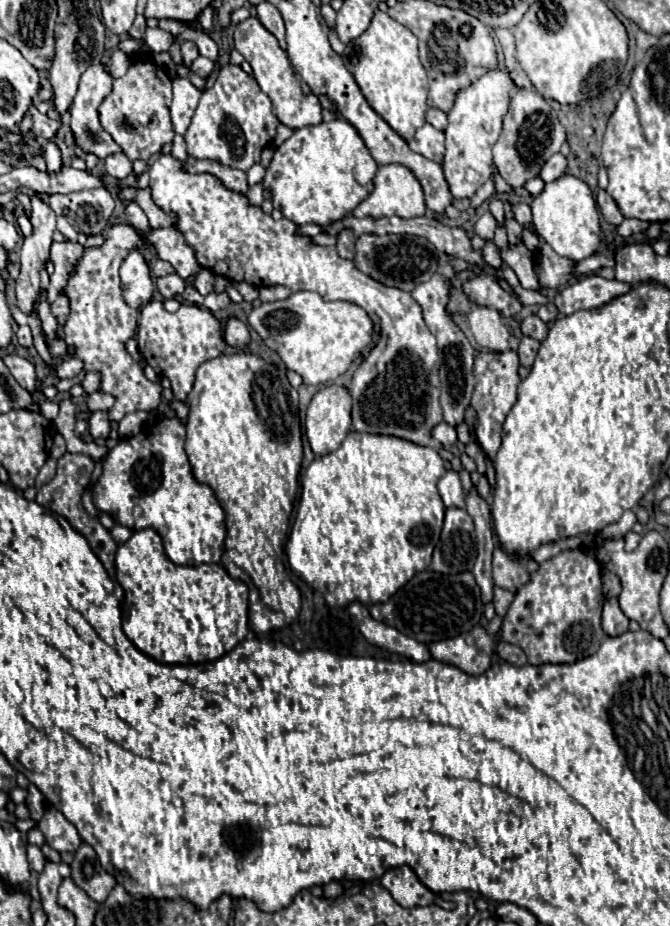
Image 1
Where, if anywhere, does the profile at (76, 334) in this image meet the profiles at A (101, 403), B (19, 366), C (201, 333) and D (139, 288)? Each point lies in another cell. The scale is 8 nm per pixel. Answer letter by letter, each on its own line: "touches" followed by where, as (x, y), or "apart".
A: touches (109, 395)
B: apart
C: touches (137, 322)
D: touches (120, 282)

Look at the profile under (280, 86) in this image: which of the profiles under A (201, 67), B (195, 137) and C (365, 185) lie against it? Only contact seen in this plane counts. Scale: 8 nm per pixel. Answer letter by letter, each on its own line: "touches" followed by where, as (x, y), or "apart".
A: apart
B: touches (267, 97)
C: touches (308, 125)

